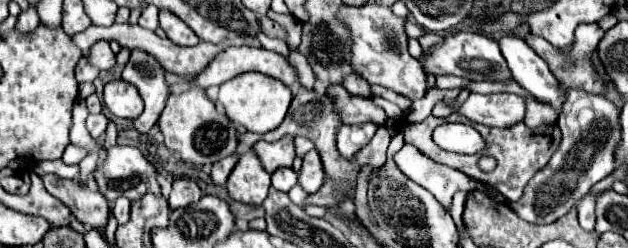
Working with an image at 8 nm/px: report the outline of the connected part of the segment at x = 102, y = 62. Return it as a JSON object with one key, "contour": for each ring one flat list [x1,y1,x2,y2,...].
{"contour":[[97,41,91,49,89,49,89,55,91,59,91,65,97,67,99,71,107,71,115,65,115,53,109,49,109,43,107,41]]}

